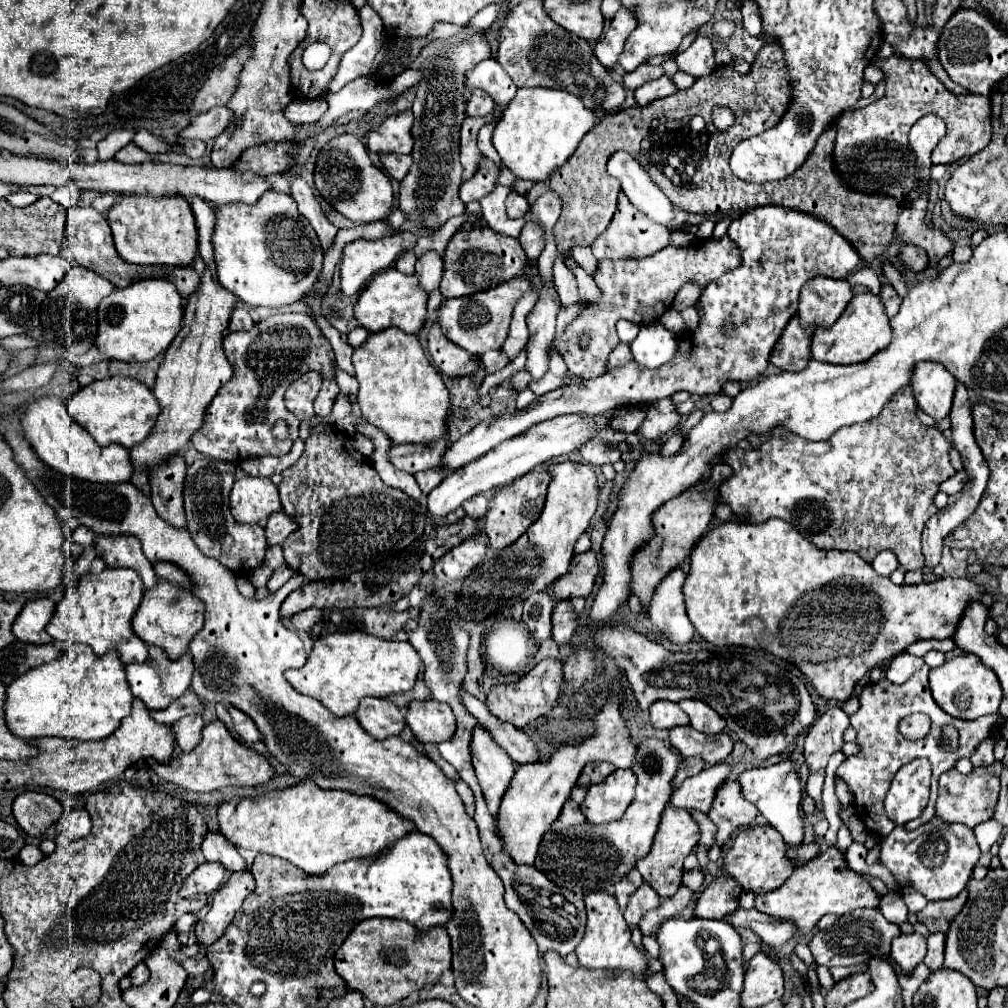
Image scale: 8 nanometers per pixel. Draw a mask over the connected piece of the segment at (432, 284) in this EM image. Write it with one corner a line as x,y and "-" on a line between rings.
426,252
416,262
416,278
428,294
438,288
442,278
442,258
436,252

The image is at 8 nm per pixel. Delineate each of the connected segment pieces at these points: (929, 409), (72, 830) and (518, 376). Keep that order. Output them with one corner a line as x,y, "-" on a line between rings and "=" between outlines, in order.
920,362
920,366
914,368
910,386
918,406
928,416
942,420
950,414
956,378
944,366
938,366
938,362
=
74,808
60,818
60,830
70,838
82,838
90,834
90,816
84,808
=
520,370
520,372
516,372
516,374
512,376
512,388
514,388
516,392
522,392
524,388
528,388
530,380
532,380
532,376
528,374
528,370

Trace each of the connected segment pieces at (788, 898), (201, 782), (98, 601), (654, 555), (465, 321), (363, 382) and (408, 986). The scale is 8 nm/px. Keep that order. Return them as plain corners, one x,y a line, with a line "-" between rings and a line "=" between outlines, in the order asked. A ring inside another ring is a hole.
834,846
818,854
808,864
794,868
792,876
786,880
786,884
782,884
782,888
756,896
756,908
760,912
792,920
798,926
800,934
808,934
824,914
842,916
856,908
876,908
878,904
880,894
870,886
870,882
866,882
848,866
842,852
=
212,720
202,730
202,740
198,746
186,754
180,754
178,758
172,758
168,764
156,766
154,772
184,790
190,792
212,792
224,786
258,786
268,782
274,776
274,768
270,762
254,752
252,748
242,746
238,740
230,736
222,720
=
104,568
100,574
84,574
78,580
74,592
66,592
64,600
56,605
54,616
46,626
46,632
56,642
68,646
86,644
96,656
104,656
108,650
116,650
122,664
144,662
148,648
132,632
132,616
138,610
144,596
142,580
134,570
=
718,462
714,466
716,472
708,480
692,486
690,490
686,490
686,494
672,498
670,502
666,502
666,506
662,506
662,510
658,510
658,514
654,514
654,542
650,542
646,550
638,550
638,558
634,558
632,566
632,592
640,598
644,606
650,604
656,586
666,578
666,574
684,564
696,540
708,530
708,524
714,518
714,508
720,502
718,488
726,478
732,476
732,468
728,464
=
518,276
508,282
502,282
500,286
478,292
470,298
450,298
450,300
442,302
442,306
440,306
442,332
446,334
446,338
450,338
452,342
458,342
458,346
462,346
464,350
468,350
476,356
486,350
502,348
502,344
508,336
512,308
516,304
516,300
522,298
524,292
528,292
528,288
530,288
528,280
524,276
=
382,330
370,334
366,344
354,350
352,356
356,378
360,382
358,404
362,416
378,426
392,442
430,444
448,436
446,420
450,416
450,392
442,376
432,368
416,336
402,334
402,330
=
368,918
362,920
346,938
346,942
336,952
336,972
358,992
362,992
366,998
370,998
374,1004
380,1006
392,1006
400,1000
404,1000
410,992
424,988
428,982
436,984
444,970
450,968
452,950
450,950
450,938
444,926
432,926
428,930
418,930
406,920
388,920
388,918

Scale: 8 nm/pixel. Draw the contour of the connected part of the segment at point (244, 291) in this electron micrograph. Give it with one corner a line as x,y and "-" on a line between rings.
268,190
256,204
234,202
216,208
216,224
212,234
214,262
220,284
236,294
246,306
286,306
302,298
306,290
318,280
322,268
322,250
318,250
318,236
310,230
310,222
298,214
296,202
290,194

